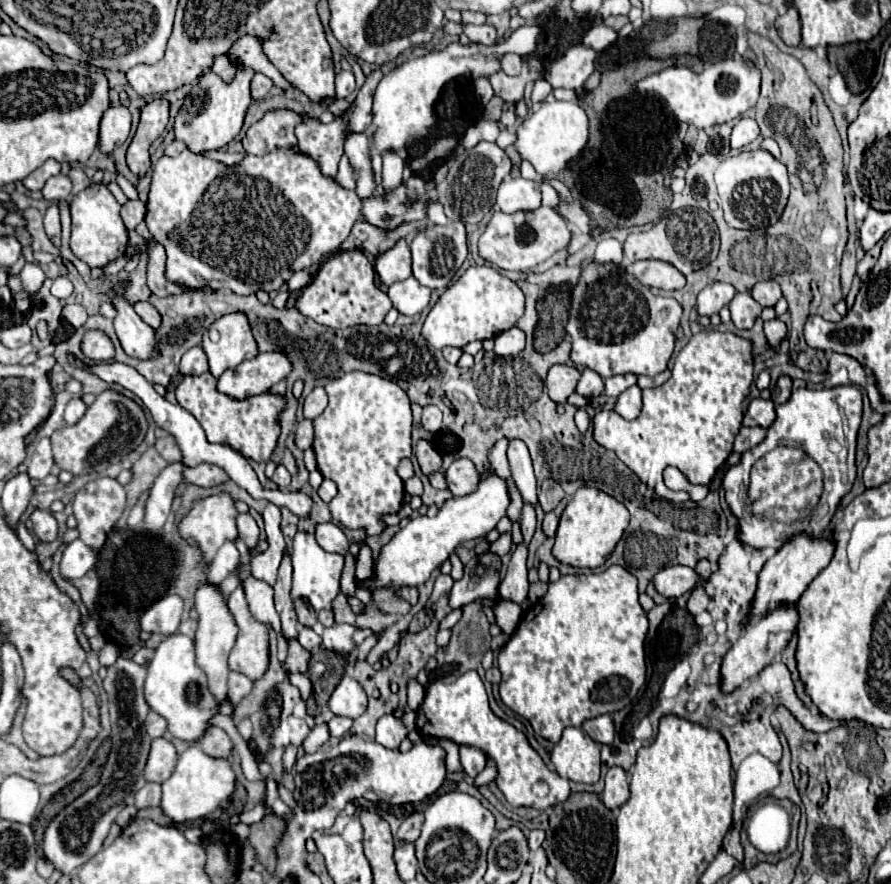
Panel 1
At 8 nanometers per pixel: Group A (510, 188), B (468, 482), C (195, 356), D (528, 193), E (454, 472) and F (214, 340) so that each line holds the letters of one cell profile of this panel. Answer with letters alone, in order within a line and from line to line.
A D
B E
C
F

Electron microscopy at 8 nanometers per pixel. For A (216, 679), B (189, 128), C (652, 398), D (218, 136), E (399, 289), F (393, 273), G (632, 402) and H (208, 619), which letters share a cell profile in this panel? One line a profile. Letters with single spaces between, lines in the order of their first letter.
A H
B D
C
E
F
G

